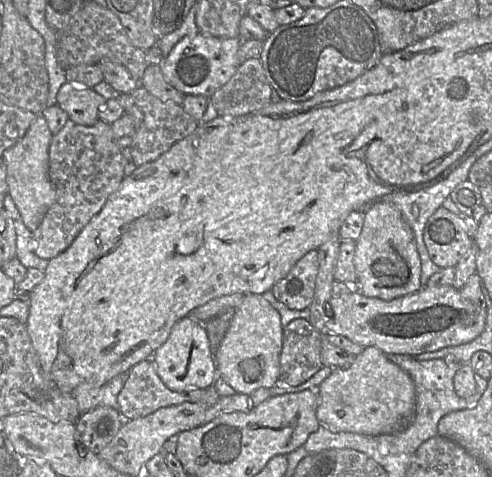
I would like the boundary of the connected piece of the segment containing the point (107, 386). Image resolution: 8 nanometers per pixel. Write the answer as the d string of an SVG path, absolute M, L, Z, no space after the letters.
M128 372L120 373L102 386L82 383L72 392L78 402L80 415L98 406L108 406L118 409L118 394L123 388Z

